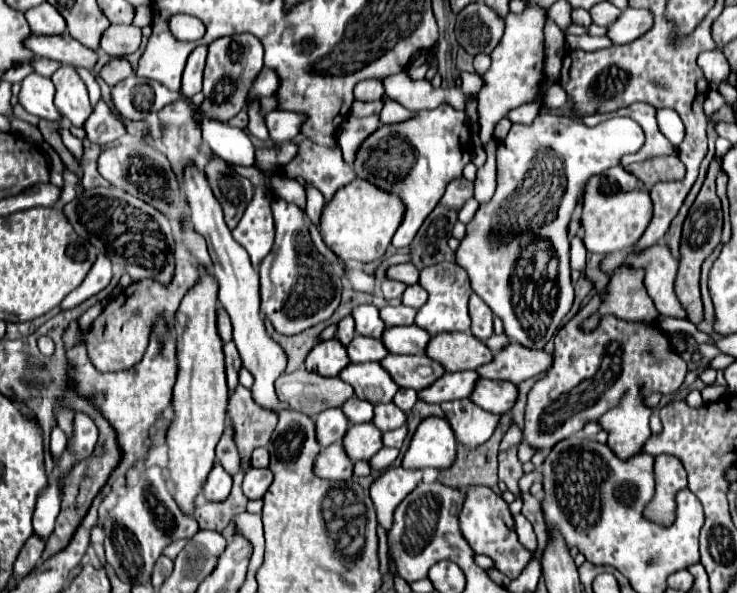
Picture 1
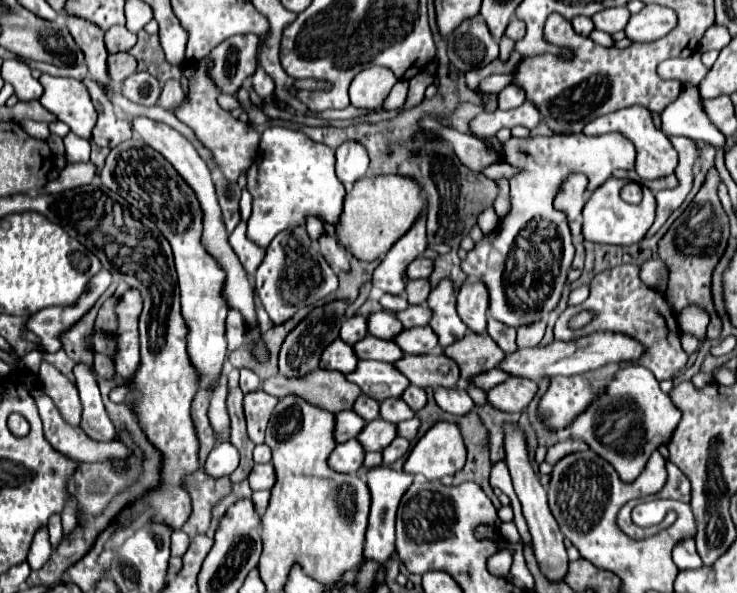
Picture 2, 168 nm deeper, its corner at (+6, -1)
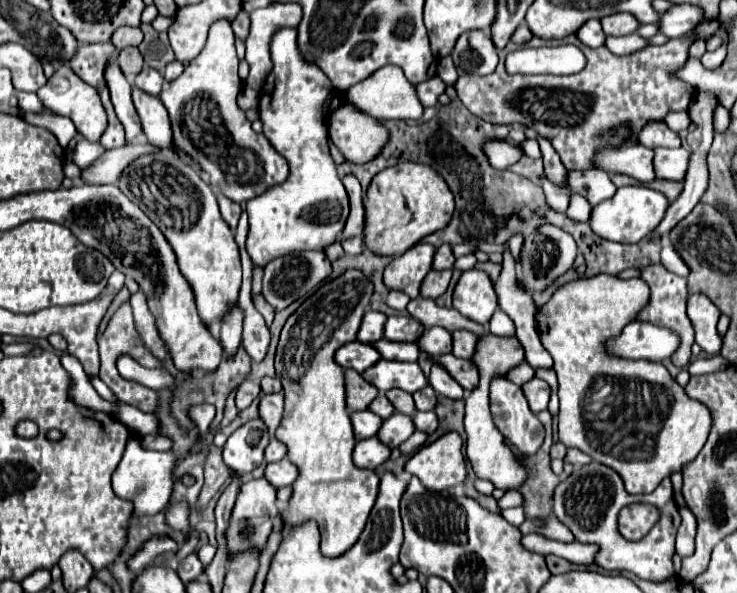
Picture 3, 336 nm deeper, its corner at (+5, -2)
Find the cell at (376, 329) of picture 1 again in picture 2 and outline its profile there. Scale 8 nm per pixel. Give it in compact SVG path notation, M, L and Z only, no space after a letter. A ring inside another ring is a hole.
M381 310L381 312L373 312L367 318L367 332L371 336L383 338L383 340L391 340L395 334L399 334L399 330L403 330L399 326L399 320L395 318L395 314Z

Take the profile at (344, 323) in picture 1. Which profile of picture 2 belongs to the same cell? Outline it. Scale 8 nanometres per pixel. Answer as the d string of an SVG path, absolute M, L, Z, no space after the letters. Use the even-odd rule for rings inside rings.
M353 316L353 318L347 318L341 326L341 332L339 332L339 338L347 344L355 344L359 338L365 338L367 334L367 324L365 324L365 318L363 316Z

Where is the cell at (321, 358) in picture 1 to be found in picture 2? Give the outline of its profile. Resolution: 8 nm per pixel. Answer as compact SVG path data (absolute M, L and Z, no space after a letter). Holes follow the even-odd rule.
M337 338L323 350L319 368L349 374L351 370L355 370L355 364L357 364L357 358L355 358L355 352L351 350L351 346L347 346L341 338Z

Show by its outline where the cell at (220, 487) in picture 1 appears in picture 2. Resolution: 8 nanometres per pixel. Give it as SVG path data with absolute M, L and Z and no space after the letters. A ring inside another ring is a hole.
M225 442L223 446L215 446L211 450L211 454L207 456L203 470L207 476L211 478L221 478L221 476L229 476L239 464L239 454L233 448L231 442Z

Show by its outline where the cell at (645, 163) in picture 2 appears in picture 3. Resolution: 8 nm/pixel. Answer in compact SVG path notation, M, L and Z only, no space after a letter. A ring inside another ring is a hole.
M680 147L680 149L656 149L654 151L654 169L656 177L660 179L672 179L672 181L682 181L688 171L688 159L690 151Z

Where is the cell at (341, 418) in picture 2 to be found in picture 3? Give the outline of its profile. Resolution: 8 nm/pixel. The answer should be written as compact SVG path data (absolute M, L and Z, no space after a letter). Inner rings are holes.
M366 409L366 411L354 411L350 417L352 417L354 435L356 435L358 441L376 435L380 431L380 427L382 427L382 419L378 415L374 415L370 409Z

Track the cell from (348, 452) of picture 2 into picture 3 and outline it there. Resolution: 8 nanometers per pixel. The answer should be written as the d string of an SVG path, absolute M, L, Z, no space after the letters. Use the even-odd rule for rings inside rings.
M376 435L370 437L370 439L358 441L358 445L356 445L356 449L354 449L354 463L356 463L358 467L376 469L376 467L380 467L388 457L390 457L388 445L380 443L380 439L378 439Z

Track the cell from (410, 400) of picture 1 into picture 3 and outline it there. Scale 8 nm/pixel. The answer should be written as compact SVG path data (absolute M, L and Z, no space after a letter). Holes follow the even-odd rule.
M424 387L414 393L414 401L418 411L432 411L436 407L436 391L432 387Z

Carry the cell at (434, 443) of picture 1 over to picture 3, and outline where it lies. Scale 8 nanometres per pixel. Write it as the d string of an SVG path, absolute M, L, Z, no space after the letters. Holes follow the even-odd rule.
M450 431L446 435L442 435L440 439L436 439L430 445L424 445L422 449L418 449L406 463L406 471L416 475L422 485L430 491L444 491L450 489L454 485L460 485L466 481L466 461L462 455L462 439L456 431Z

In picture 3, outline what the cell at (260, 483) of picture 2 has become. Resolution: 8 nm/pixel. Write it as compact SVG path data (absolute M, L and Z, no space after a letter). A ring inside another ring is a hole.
M282 459L280 463L268 463L264 475L268 475L268 479L272 479L272 483L276 483L276 487L286 487L296 481L298 467L294 463L290 463L290 459Z

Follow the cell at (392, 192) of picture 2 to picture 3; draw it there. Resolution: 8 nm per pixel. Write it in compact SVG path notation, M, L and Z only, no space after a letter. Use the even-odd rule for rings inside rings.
M398 163L380 171L366 193L366 247L378 255L402 255L420 239L444 229L454 213L454 195L444 177L424 163Z

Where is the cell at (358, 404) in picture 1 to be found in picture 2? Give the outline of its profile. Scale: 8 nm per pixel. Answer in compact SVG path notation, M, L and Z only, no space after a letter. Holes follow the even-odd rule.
M361 394L361 396L355 400L353 410L355 410L365 422L371 422L371 420L375 420L375 418L379 416L379 402L375 402L373 398Z

